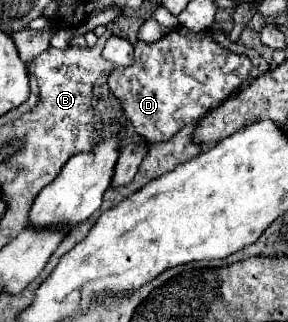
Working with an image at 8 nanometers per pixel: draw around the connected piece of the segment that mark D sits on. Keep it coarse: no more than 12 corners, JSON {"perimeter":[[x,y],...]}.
{"perimeter":[[179,26],[135,44],[111,94],[155,144],[247,82],[251,60]]}

